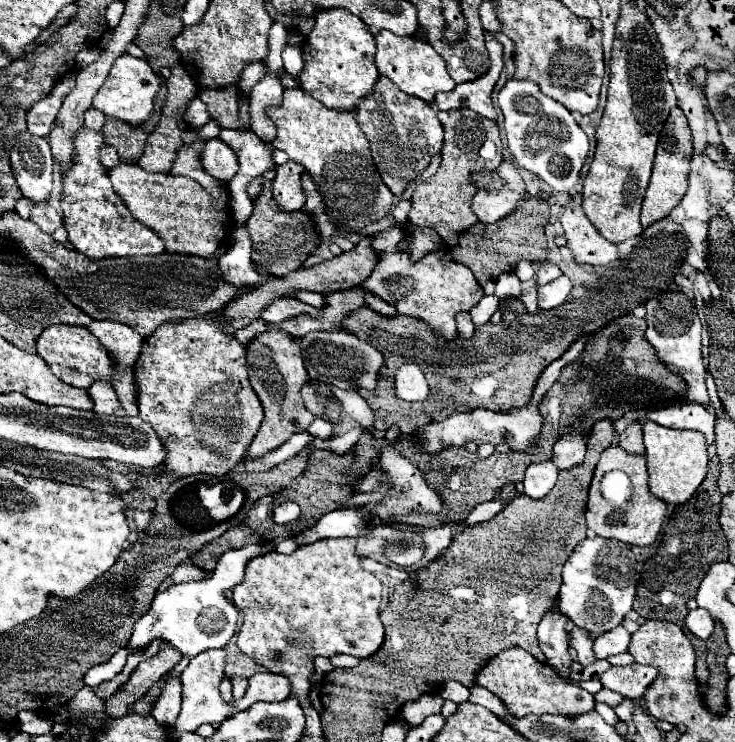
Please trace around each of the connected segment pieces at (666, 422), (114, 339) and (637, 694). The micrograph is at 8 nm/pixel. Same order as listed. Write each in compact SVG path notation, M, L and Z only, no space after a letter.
M695 402L675 404L663 410L653 410L647 414L647 420L653 420L669 428L689 428L699 430L707 438L707 448L715 448L715 414L713 410L703 408Z
M93 320L87 326L87 330L101 342L105 352L113 356L113 364L117 364L117 372L127 372L129 368L133 368L143 344L141 334L137 334L127 324L109 322L109 320L103 322Z
M629 664L629 666L611 666L601 674L601 684L613 692L619 692L625 698L639 700L645 688L657 678L657 670L653 666Z

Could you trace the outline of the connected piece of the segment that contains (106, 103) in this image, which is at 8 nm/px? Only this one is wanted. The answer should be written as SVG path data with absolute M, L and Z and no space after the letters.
M123 54L115 60L105 84L99 88L99 92L93 98L93 106L101 110L105 116L111 116L115 120L121 120L129 126L143 126L151 114L153 114L153 100L161 88L159 74L141 58Z

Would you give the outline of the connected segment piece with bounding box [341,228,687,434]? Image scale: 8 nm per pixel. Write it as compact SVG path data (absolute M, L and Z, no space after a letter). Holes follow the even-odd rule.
M665 228L649 234L651 230L647 230L647 238L643 242L639 242L639 246L621 262L619 268L611 268L607 270L597 282L595 286L591 286L589 296L581 298L581 300L567 300L561 306L553 308L553 310L543 310L541 314L533 316L533 314L507 314L499 324L485 324L481 328L475 328L475 334L471 340L453 340L447 342L445 338L437 336L435 332L431 332L431 328L417 318L409 318L409 316L377 316L377 312L373 312L369 306L361 306L357 312L351 312L345 316L345 320L341 322L341 328L355 334L359 340L365 340L367 344L373 344L383 356L383 366L381 372L377 376L377 388L373 390L365 390L359 388L359 394L367 400L367 404L371 406L371 410L375 412L375 428L377 430L389 430L391 426L399 426L399 430L403 434L413 434L415 428L429 424L429 422L437 422L437 420L445 420L447 416L455 414L455 412L467 412L473 408L489 408L489 410L501 410L507 412L511 408L521 408L529 402L531 398L531 388L535 386L541 370L551 364L553 360L557 360L575 340L581 332L595 332L601 326L609 324L611 320L629 314L633 308L645 304L649 298L659 296L661 292L665 292L669 288L669 280L675 278L681 262L685 260L685 232L679 228L677 234L665 234ZM405 362L413 362L419 364L419 368L423 370L427 384L429 384L429 398L423 402L405 402L399 400L395 396L395 388L393 388L393 378L395 372L401 364Z

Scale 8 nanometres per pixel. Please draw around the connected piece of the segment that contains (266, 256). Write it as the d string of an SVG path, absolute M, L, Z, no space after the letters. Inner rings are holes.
M265 180L261 196L257 196L253 204L255 204L255 210L245 224L251 234L251 242L253 242L253 262L269 270L269 274L273 276L287 276L289 272L297 270L319 244L319 238L313 228L313 220L301 210L279 212L279 208L275 208L271 202L271 180ZM255 254L259 256L255 258Z

